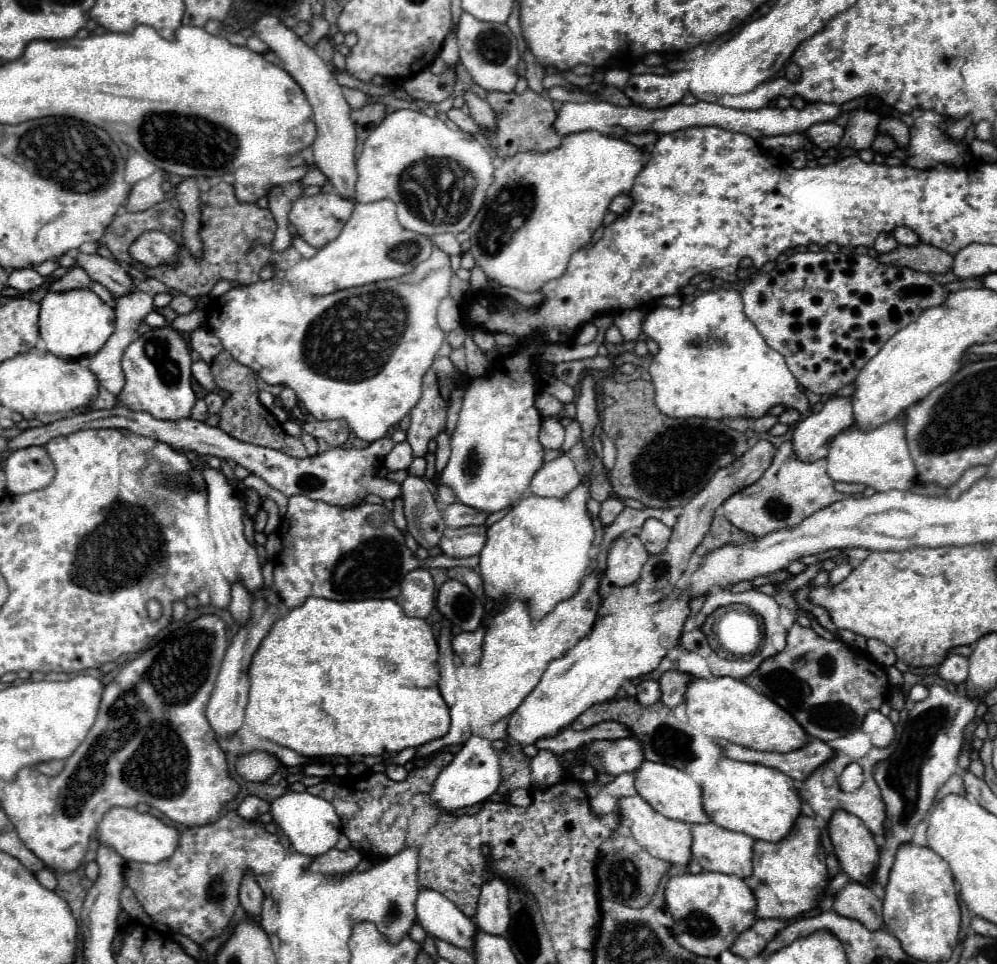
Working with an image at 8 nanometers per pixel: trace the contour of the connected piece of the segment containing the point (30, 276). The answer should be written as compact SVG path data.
M33 267L11 271L11 273L9 273L9 279L7 279L9 287L19 289L19 291L31 291L31 289L37 289L37 287L41 287L45 281L47 281L47 277L39 275Z

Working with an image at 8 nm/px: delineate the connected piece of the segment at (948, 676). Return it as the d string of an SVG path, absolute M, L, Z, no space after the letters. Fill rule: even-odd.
M947 655L939 667L939 677L947 683L953 683L953 679L967 679L967 667L969 667L967 657Z

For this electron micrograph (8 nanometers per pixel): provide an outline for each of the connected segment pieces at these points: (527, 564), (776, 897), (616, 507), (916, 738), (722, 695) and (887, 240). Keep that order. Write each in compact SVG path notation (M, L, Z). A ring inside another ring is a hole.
M581 483L577 489L573 489L569 495L561 499L547 499L547 497L525 497L521 499L501 521L493 523L487 529L487 543L483 551L479 553L479 573L485 583L487 597L501 603L501 607L507 601L523 599L529 601L529 611L535 621L539 621L543 615L555 609L555 605L563 599L569 599L577 593L583 577L587 575L589 567L589 549L593 543L593 521L587 513L585 501L589 499L589 489L585 483Z
M801 815L795 821L793 831L779 843L767 843L767 841L755 841L753 847L753 875L745 879L745 883L751 887L755 899L757 899L757 917L759 919L783 919L783 921L791 921L791 919L799 919L805 913L817 909L823 899L825 899L825 889L829 885L829 873L827 873L827 865L825 865L825 849L819 841L819 829L815 827L815 821L811 817Z
M609 497L607 501L601 503L601 513L599 513L599 521L607 527L615 521L615 517L625 509L623 501L619 497Z
M941 685L929 687L929 697L915 703L909 711L909 721L899 739L899 745L887 761L877 765L875 781L881 787L883 801L887 805L885 821L885 849L881 851L879 867L873 881L885 883L895 861L895 853L903 843L911 841L915 825L929 813L935 801L935 793L945 781L957 773L957 757L963 743L963 729L975 719L979 699L969 699L965 695L965 685L959 685L955 693Z
M715 677L713 681L693 679L685 693L689 723L713 739L723 739L755 751L789 753L809 743L809 735L799 727L791 713L753 687L733 677Z
M881 233L875 241L875 251L881 255L881 253L891 253L899 243L895 243L895 237L891 233Z

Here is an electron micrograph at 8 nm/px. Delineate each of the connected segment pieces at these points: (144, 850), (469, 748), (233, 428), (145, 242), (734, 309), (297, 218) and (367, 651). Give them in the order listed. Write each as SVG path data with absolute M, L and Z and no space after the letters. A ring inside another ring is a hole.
M113 807L103 815L101 823L97 825L97 839L101 845L111 847L115 853L119 853L125 861L159 863L173 855L179 841L179 833L149 813L141 815L135 809Z
M471 735L469 741L463 743L463 747L455 755L455 759L439 773L429 797L431 797L431 801L435 801L437 807L451 811L451 809L461 809L461 807L471 807L471 805L483 803L499 789L499 785L501 785L499 753L493 749L489 739Z
M221 351L211 363L211 373L213 373L217 389L225 389L229 393L229 397L225 399L225 405L219 413L219 425L217 427L221 431L225 431L227 435L231 435L243 443L253 443L253 445L285 451L293 457L307 457L307 451L305 451L301 439L289 437L283 431L281 423L275 419L275 415L271 411L267 411L263 405L259 405L259 389L257 389L255 373L249 367L237 363L227 351ZM259 409L261 409L261 423L259 423Z
M145 231L129 247L131 259L145 267L159 267L159 265L173 267L177 263L177 253L179 245L163 231Z
M717 289L717 291L707 291L703 295L699 295L693 303L681 305L677 309L671 307L655 307L643 321L643 333L653 339L659 345L659 353L655 355L655 359L651 361L649 373L651 373L651 383L655 387L655 405L659 407L659 411L663 411L663 415L671 415L671 417L705 417L705 419L725 419L725 417L747 417L747 419L759 419L763 415L769 413L769 409L773 409L775 405L789 405L793 409L797 409L799 413L805 413L809 409L809 401L805 397L805 393L799 389L797 379L793 377L793 373L789 371L789 367L785 365L785 359L781 353L773 351L765 339L759 335L759 331L755 329L755 325L747 319L747 315L743 313L743 301L741 295L733 289Z
M319 193L319 195L313 195L313 197L299 197L293 203L293 209L289 213L289 221L297 227L299 235L309 245L313 245L315 249L319 249L319 247L325 247L327 243L331 243L331 239L335 239L339 235L339 231L343 229L343 225L351 217L353 205L355 205L353 201L343 199L337 193Z
M309 597L301 607L295 607L291 609L283 619L277 619L269 631L269 635L261 641L255 657L253 657L253 663L249 667L249 679L251 679L251 689L249 689L249 705L247 705L247 713L245 713L245 725L259 737L263 739L269 739L281 747L289 747L293 751L297 751L299 755L305 755L305 757L353 757L353 755L383 755L385 751L389 753L399 753L407 747L421 747L429 741L435 741L435 739L441 739L449 733L449 707L445 703L445 699L441 697L441 691L439 691L439 665L437 665L437 657L439 657L439 649L437 649L437 641L433 637L433 631L429 627L429 623L425 619L415 619L415 617L407 617L401 609L401 605L393 599L363 599L363 601L329 601L329 599L317 599L317 597Z

